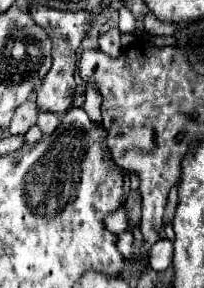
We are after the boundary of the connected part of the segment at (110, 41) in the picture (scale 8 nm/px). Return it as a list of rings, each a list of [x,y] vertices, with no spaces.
[[[111,28],[106,33],[99,35],[98,48],[106,53],[107,56],[115,58],[115,56],[117,56],[122,50],[120,37],[121,31],[119,28]]]

